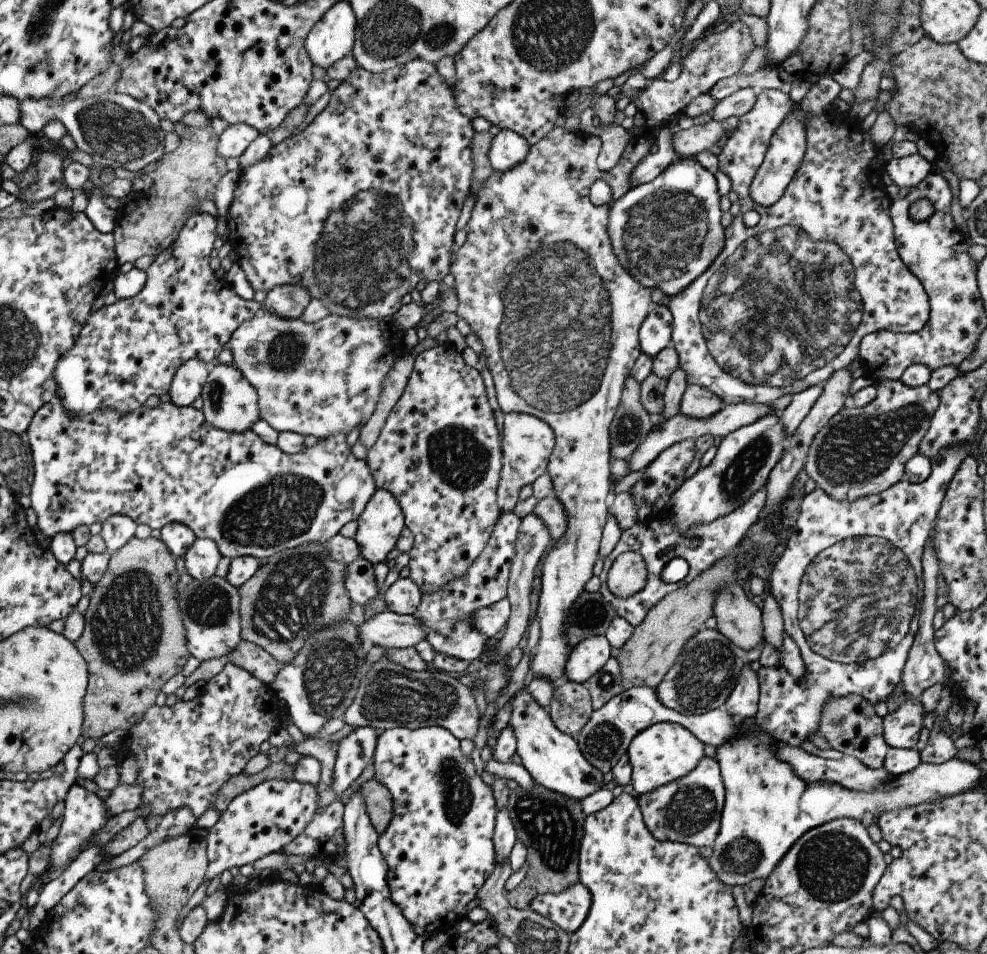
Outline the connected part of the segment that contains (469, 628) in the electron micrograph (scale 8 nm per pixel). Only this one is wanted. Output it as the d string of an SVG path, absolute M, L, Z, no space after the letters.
M502 512L496 526L492 528L493 533L486 548L470 565L466 574L450 581L435 593L421 593L421 603L414 615L429 626L425 639L436 653L470 662L486 652L494 643L471 625L469 616L472 611L490 606L507 596L506 585L515 555L515 540L519 535L521 520L513 512Z

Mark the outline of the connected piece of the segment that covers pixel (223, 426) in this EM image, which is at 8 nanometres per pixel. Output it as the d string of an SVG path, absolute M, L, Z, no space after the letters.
M218 364L210 367L201 397L203 400L201 411L204 413L204 418L210 426L218 430L243 433L261 419L256 389L234 365Z

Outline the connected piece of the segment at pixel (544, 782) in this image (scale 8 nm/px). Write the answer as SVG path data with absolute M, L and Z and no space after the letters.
M526 688L517 691L511 700L507 727L515 732L516 753L521 758L521 765L539 785L580 802L601 788L603 772L584 758L573 735L556 728L547 710Z

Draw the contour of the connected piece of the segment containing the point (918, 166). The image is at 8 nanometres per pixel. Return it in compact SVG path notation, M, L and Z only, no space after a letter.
M919 152L905 157L889 156L885 170L892 182L900 188L918 186L932 171L933 164Z

